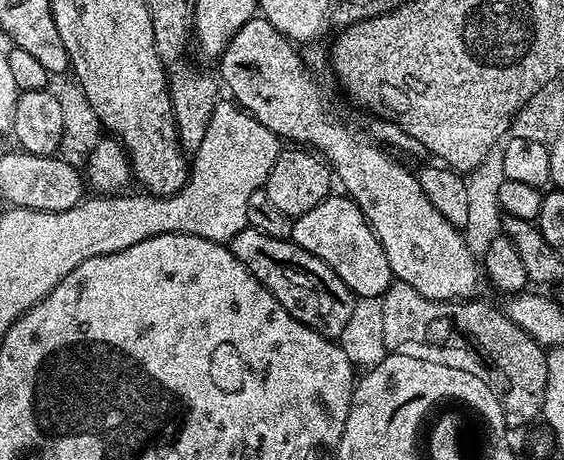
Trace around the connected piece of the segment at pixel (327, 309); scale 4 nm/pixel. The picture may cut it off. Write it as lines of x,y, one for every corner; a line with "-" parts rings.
250,227
242,229
230,241
230,247
234,258
238,258
238,262
242,262
246,270
254,274
254,278
258,278
282,306
286,306
290,315
298,318
298,322
323,336
340,337
354,313
358,297
342,278
338,278
338,274
334,274
334,270
330,270
330,266
326,266
326,262
314,258
314,254
302,250
302,246
293,244
291,239
270,238
270,234
262,234
262,230

